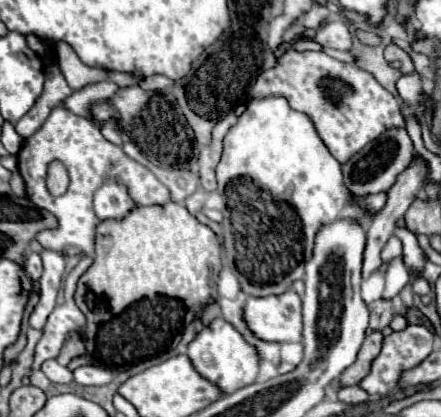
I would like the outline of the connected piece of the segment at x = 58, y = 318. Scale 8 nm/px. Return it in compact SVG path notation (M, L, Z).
M83 257L79 265L65 279L65 303L53 309L53 313L47 319L47 325L43 327L43 335L35 347L35 367L39 367L47 359L55 359L71 331L79 333L85 329L87 319L81 313L81 309L75 305L73 293L79 277L91 267L91 263L93 263L91 257Z

